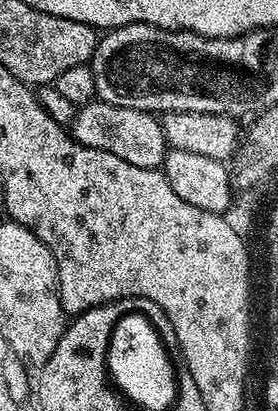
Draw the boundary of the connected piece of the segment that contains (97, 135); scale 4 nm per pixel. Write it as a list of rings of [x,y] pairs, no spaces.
[[[98,99],[76,108],[75,120],[69,126],[69,132],[85,147],[109,151],[109,155],[118,155],[120,159],[125,159],[125,163],[133,163],[133,167],[159,169],[169,148],[163,134],[162,120],[156,114],[133,107],[117,107]]]

